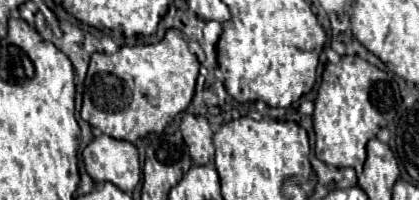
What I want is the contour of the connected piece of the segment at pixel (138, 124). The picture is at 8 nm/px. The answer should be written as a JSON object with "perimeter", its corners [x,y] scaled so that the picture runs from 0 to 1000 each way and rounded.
{"perimeter":[[[403,145],[379,215],[365,225],[322,225],[322,235],[289,235],[279,265],[222,265],[212,305],[212,355],[203,385],[203,465],[193,525],[193,595],[208,605],[217,635],[236,645],[241,665],[289,695],[289,705],[327,705],[356,665],[384,665],[422,565],[442,555],[456,515],[465,465],[465,430],[475,375],[475,305],[451,255],[446,205],[432,155]]]}

